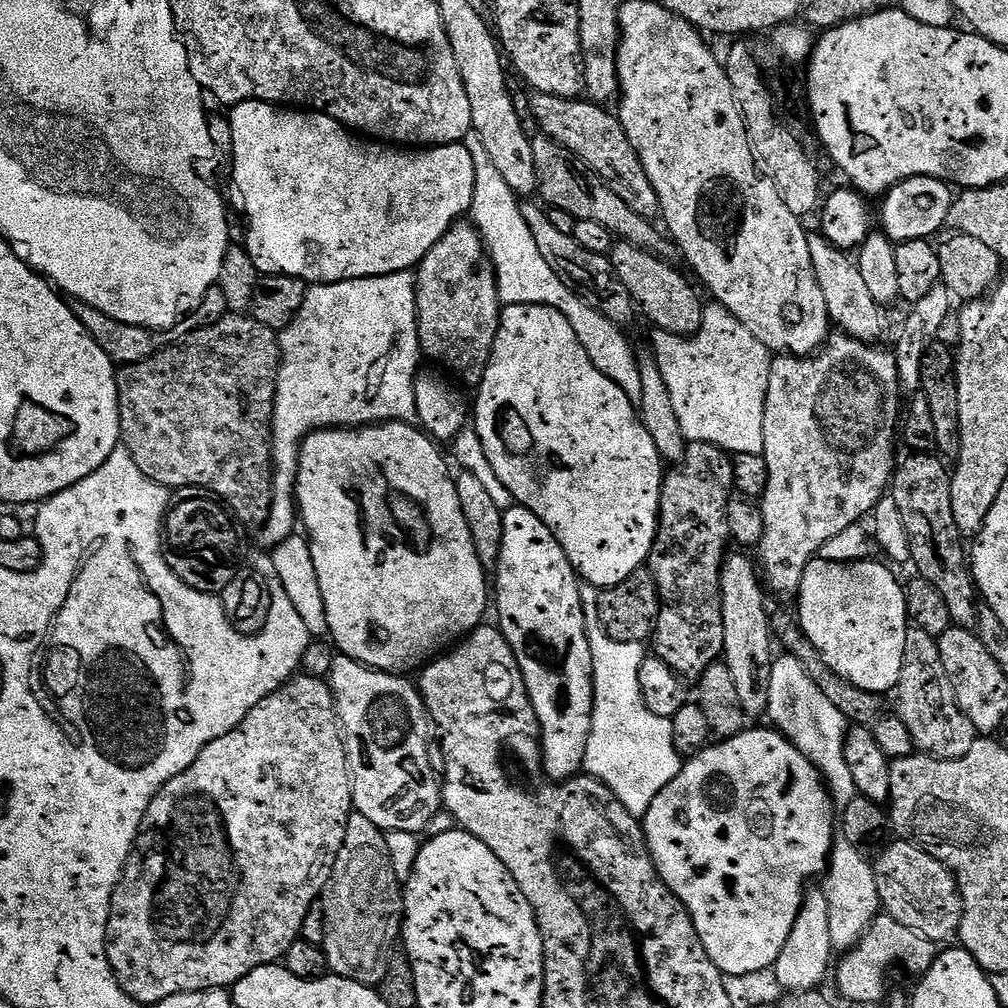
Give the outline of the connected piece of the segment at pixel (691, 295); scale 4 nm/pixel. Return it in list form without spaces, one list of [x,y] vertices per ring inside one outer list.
[[[617,243],[610,253],[612,269],[626,286],[633,305],[644,311],[644,316],[661,332],[675,336],[694,336],[702,326],[705,305],[700,304],[700,296],[692,289],[693,281],[683,276],[669,261],[652,253],[636,248],[633,244]]]

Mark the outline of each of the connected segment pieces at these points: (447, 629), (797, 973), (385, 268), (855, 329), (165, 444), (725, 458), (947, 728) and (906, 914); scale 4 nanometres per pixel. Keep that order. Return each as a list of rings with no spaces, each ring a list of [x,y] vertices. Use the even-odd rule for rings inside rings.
[[[408,422],[373,424],[358,428],[334,428],[311,432],[300,446],[300,460],[296,463],[296,506],[303,531],[312,550],[318,583],[325,602],[326,622],[331,643],[343,655],[367,668],[393,674],[412,674],[437,656],[449,651],[468,633],[481,627],[484,611],[490,608],[490,580],[474,550],[474,538],[470,538],[470,526],[466,526],[466,514],[462,514],[462,502],[458,502],[458,490],[454,472],[448,469],[444,456],[439,452],[437,441],[427,432]]]
[[[812,886],[807,889],[798,918],[794,918],[794,930],[782,946],[782,954],[774,965],[778,982],[788,994],[799,994],[819,989],[824,975],[828,972],[828,963],[832,960],[834,949],[830,942],[830,908],[824,897],[824,889]]]
[[[247,100],[231,109],[230,121],[233,128],[233,156],[230,161],[232,180],[240,191],[240,200],[244,203],[244,216],[248,219],[248,241],[246,247],[254,266],[264,276],[293,276],[299,280],[314,284],[337,284],[343,280],[357,280],[371,276],[389,276],[395,272],[415,269],[422,258],[435,244],[447,234],[452,225],[469,211],[474,198],[474,158],[466,150],[463,142],[441,144],[423,150],[405,150],[400,146],[385,146],[380,142],[369,142],[353,134],[334,118],[321,112],[307,110],[281,110],[275,104],[261,100]]]
[[[822,234],[809,235],[808,245],[810,262],[814,266],[814,278],[818,278],[818,286],[822,286],[822,298],[826,298],[829,321],[835,327],[837,324],[840,327],[837,329],[843,335],[852,336],[855,340],[879,341],[882,308],[874,302],[874,298],[870,298],[870,289],[862,279],[855,259],[845,249],[835,248]]]
[[[224,314],[221,320],[192,332],[181,344],[160,349],[150,358],[137,364],[123,365],[116,374],[116,389],[120,403],[120,439],[122,447],[130,450],[138,470],[146,474],[154,482],[169,490],[181,488],[204,488],[211,492],[217,500],[223,502],[230,509],[233,517],[241,525],[256,524],[262,526],[268,520],[272,509],[272,415],[276,400],[276,379],[280,373],[280,337],[271,328],[262,326],[262,322],[255,320],[251,314]]]
[[[706,442],[689,443],[680,464],[665,475],[660,491],[660,525],[654,546],[648,555],[646,570],[656,583],[660,596],[660,617],[656,620],[655,659],[666,662],[681,678],[699,678],[710,665],[724,654],[724,627],[722,626],[722,590],[720,575],[729,551],[728,505],[734,496],[736,475],[732,473],[733,457],[724,449]]]
[[[915,626],[908,629],[898,688],[901,691],[898,714],[902,722],[906,722],[910,738],[914,738],[917,749],[923,755],[936,756],[940,760],[957,760],[970,754],[970,746],[974,746],[978,733],[964,713],[946,666],[940,661],[937,637],[926,634],[926,630]]]
[[[897,839],[875,857],[876,881],[883,911],[927,940],[941,942],[957,935],[962,922],[962,898],[952,871],[938,858],[907,840]]]

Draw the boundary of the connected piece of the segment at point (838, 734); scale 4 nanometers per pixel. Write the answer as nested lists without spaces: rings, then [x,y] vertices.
[[[787,654],[777,655],[772,661],[766,716],[773,720],[775,731],[786,737],[817,768],[833,805],[849,804],[858,795],[844,753],[844,739],[850,727],[848,721],[818,690],[802,662]]]

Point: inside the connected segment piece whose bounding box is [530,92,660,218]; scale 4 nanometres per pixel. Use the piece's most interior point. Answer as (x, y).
(584, 128)

